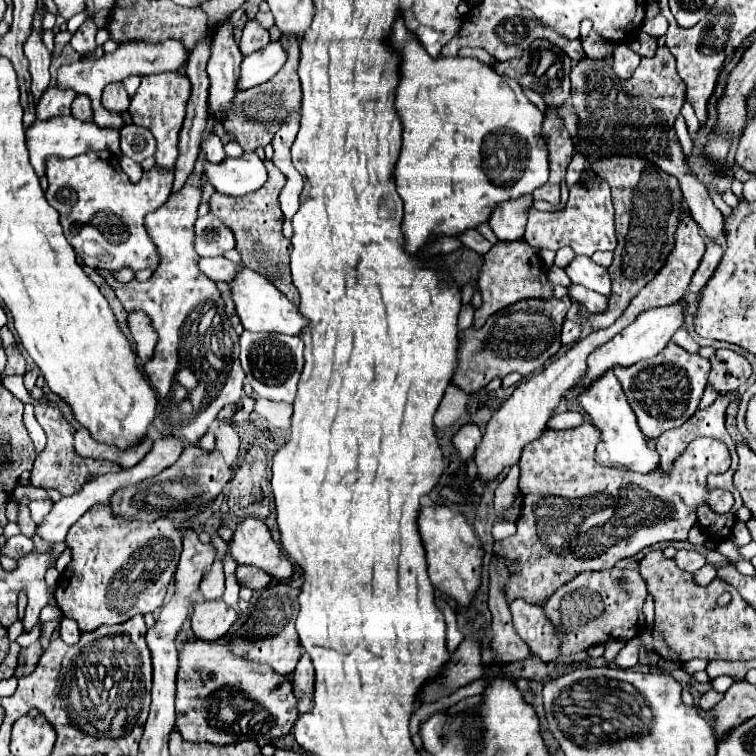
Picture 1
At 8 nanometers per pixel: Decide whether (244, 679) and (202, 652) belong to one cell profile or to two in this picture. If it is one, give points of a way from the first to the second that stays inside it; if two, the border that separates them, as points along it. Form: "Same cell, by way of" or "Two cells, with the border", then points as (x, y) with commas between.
Same cell, by way of (223, 666)

